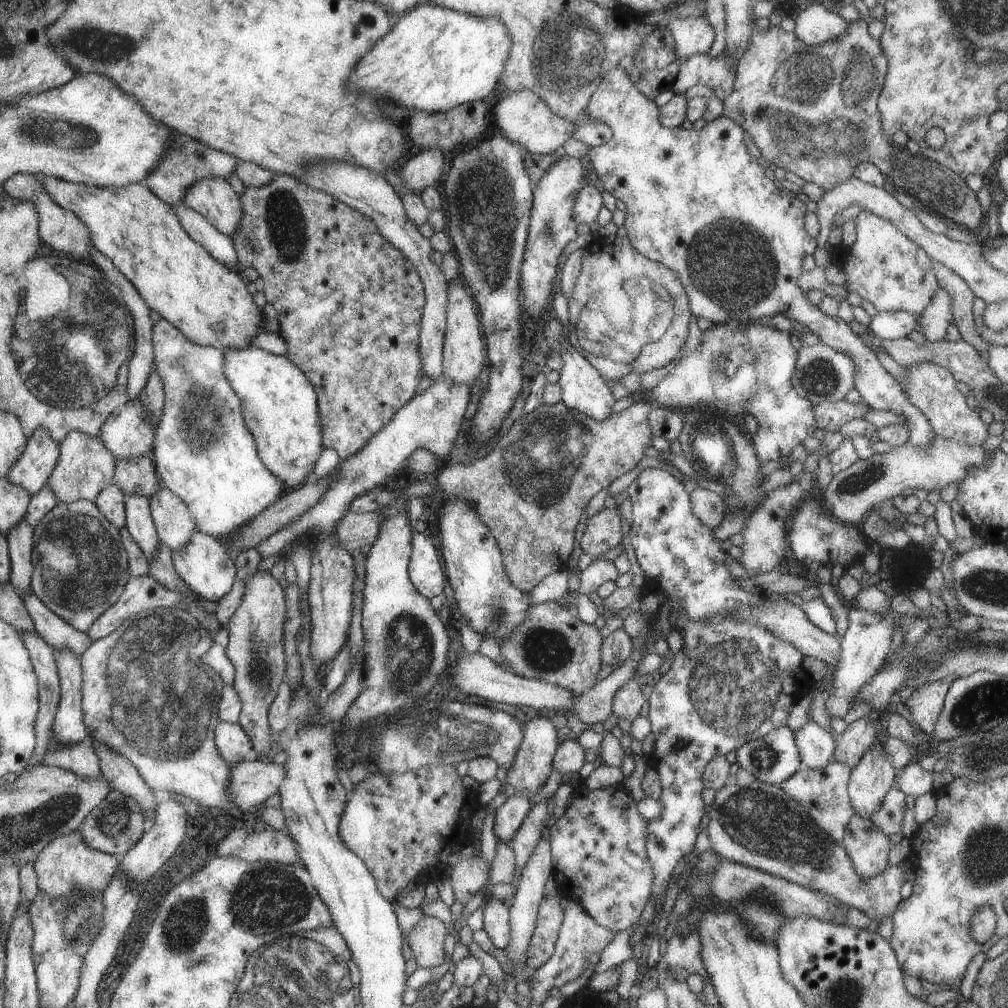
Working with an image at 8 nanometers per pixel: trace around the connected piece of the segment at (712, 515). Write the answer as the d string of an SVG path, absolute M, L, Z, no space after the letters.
M697 487L690 493L690 504L694 516L707 526L714 529L723 520L725 504L723 497L713 491Z

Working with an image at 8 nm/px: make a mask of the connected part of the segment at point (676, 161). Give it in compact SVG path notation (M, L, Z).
M621 66L611 68L603 76L585 110L589 120L605 124L613 132L605 144L590 147L586 155L604 190L625 204L626 237L643 256L666 265L678 274L690 298L691 314L695 318L705 318L707 322L716 325L728 324L730 320L745 323L763 316L782 315L803 324L824 345L834 348L835 352L854 357L857 365L854 388L869 408L903 416L904 427L909 430L909 444L917 448L931 446L936 434L927 418L918 408L909 404L907 395L899 383L881 367L875 353L851 332L848 324L837 316L825 316L799 290L797 276L801 274L801 262L805 256L805 204L797 200L792 191L775 188L773 181L765 177L763 168L755 156L751 156L751 148L747 148L747 136L743 136L741 124L721 115L706 122L698 130L664 126L658 117L658 106L631 84L630 76Z

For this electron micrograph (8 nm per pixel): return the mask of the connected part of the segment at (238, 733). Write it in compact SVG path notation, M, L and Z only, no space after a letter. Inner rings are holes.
M218 721L214 728L214 743L218 747L219 756L234 766L251 755L251 743L239 723Z

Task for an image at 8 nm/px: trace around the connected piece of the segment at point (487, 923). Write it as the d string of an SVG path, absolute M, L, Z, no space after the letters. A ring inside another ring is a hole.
M487 897L482 905L483 925L494 948L502 950L509 942L509 905L501 900Z

